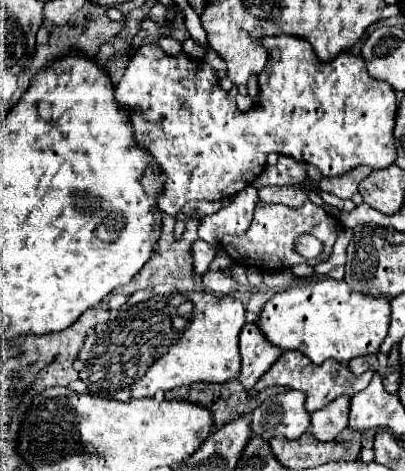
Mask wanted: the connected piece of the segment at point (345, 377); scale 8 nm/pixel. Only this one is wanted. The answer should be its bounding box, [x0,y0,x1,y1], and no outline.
[250,351,374,413]

